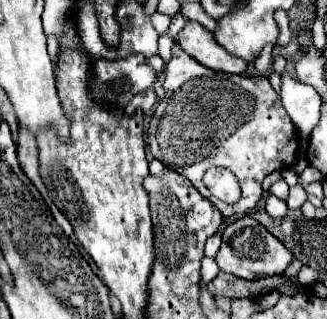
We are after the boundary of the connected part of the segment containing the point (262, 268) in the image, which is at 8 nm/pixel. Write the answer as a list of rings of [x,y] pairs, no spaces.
[[[244,216],[226,226],[222,246],[214,260],[218,268],[226,274],[234,274],[244,280],[258,280],[264,276],[284,274],[284,270],[294,260],[294,254],[276,236],[272,236],[260,222],[256,222],[252,216]]]

